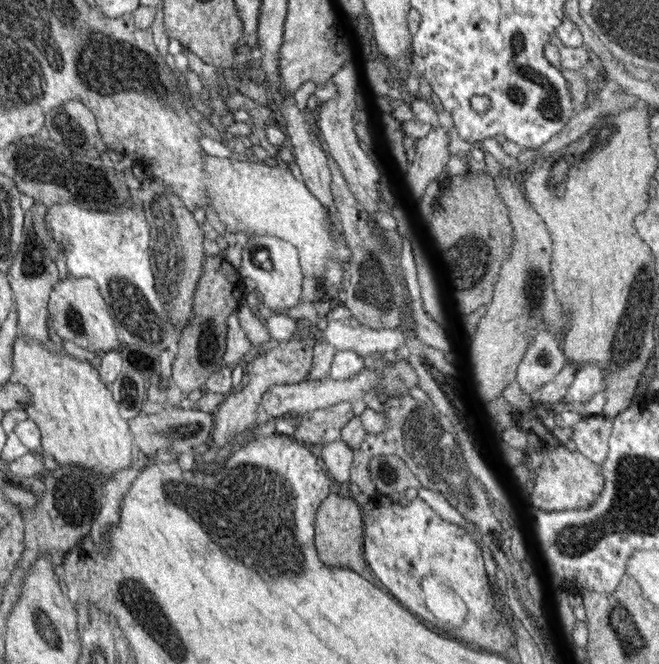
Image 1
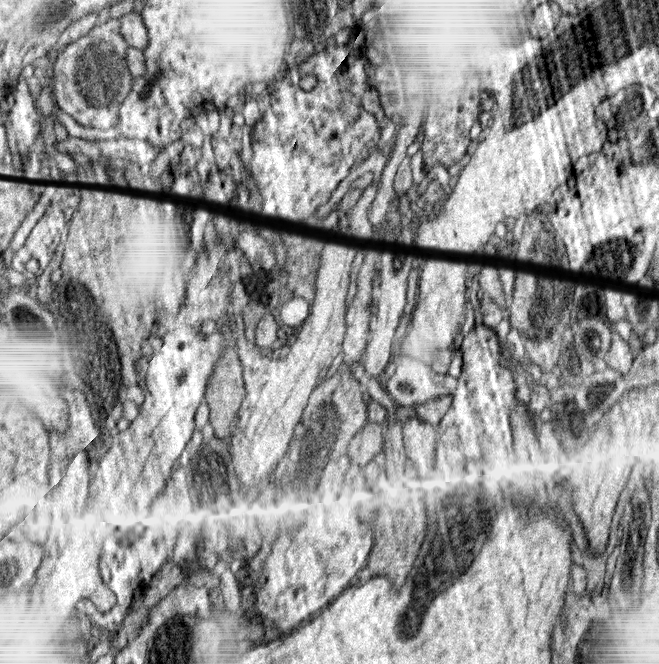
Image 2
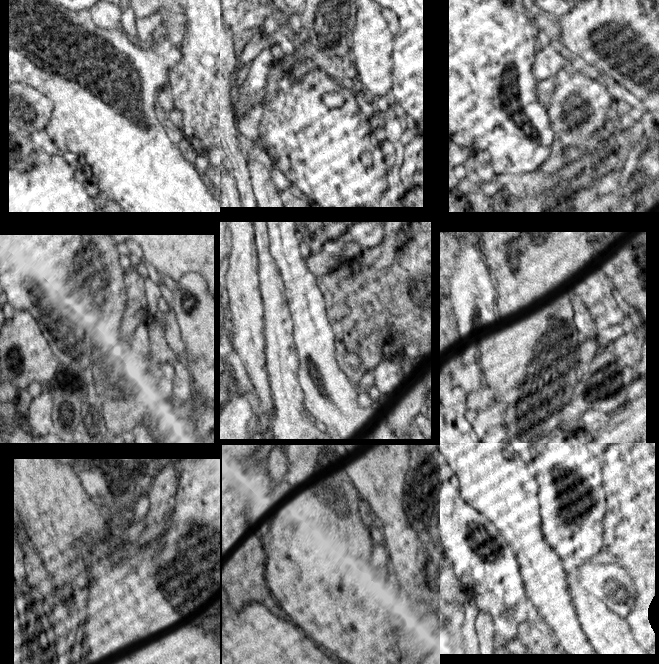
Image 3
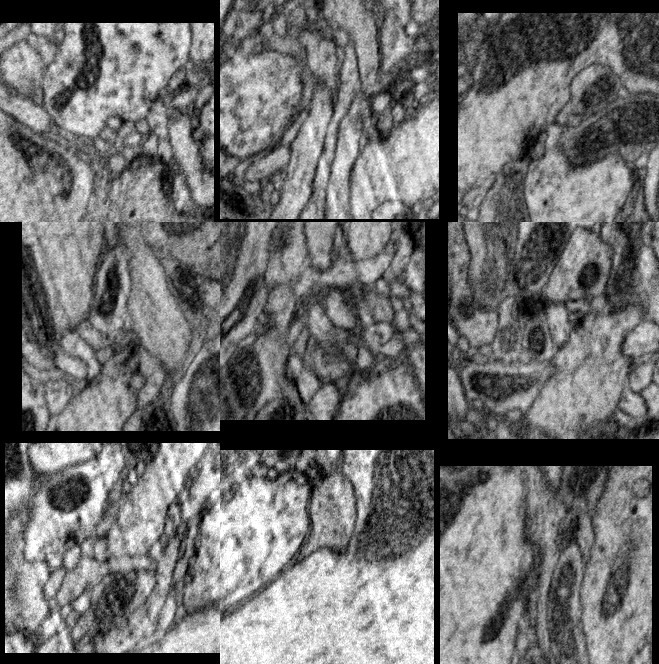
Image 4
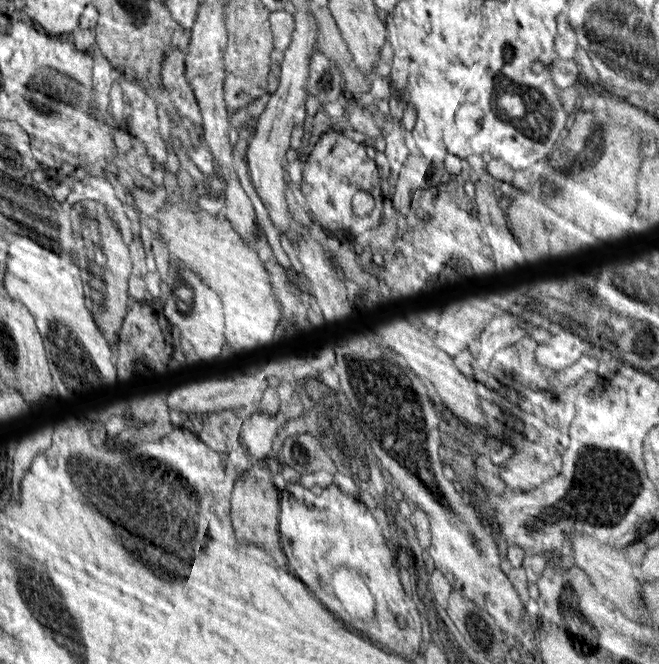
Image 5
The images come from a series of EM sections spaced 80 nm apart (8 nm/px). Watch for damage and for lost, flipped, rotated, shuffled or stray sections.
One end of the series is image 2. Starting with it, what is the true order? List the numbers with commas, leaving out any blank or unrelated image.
2, 3, 4, 1, 5

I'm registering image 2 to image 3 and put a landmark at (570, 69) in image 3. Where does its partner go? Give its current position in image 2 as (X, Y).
(100, 34)

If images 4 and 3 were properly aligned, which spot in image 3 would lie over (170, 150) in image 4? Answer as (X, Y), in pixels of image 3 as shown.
(402, 178)

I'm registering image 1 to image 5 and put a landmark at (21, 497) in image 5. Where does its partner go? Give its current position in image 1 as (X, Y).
(116, 512)

